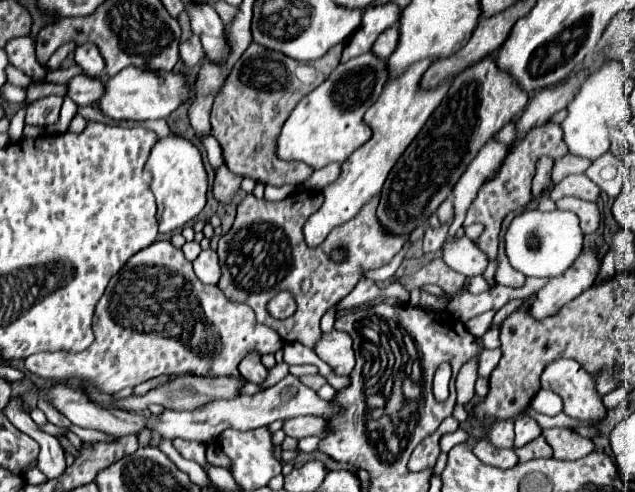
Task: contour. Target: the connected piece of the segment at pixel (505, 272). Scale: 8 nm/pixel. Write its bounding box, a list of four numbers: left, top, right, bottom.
[495,238,527,288]

